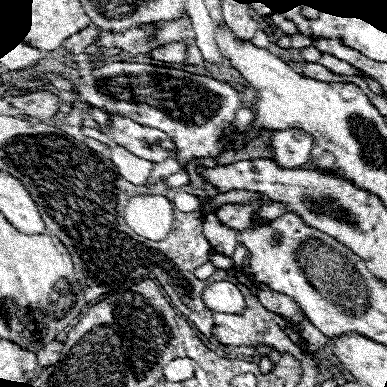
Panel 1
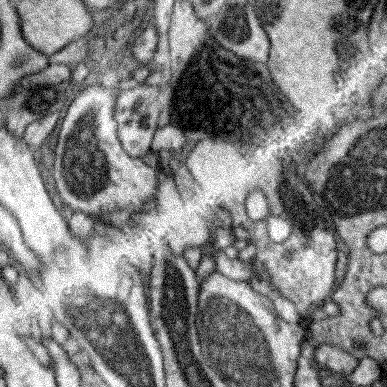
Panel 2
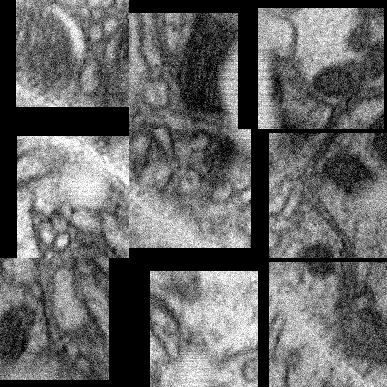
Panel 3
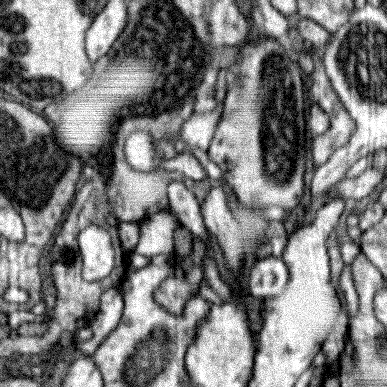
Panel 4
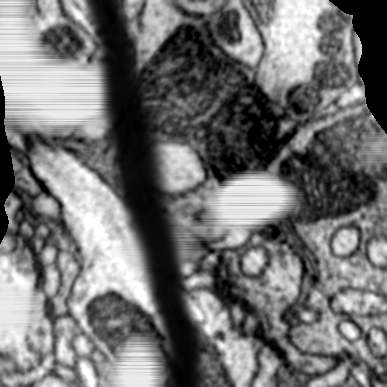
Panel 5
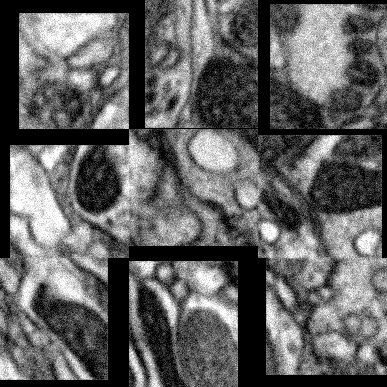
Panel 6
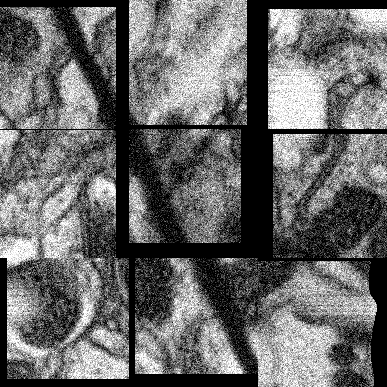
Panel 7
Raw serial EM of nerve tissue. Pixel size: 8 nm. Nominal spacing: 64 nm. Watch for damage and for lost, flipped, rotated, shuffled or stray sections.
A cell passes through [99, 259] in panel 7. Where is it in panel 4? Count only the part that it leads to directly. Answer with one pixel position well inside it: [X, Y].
[319, 121]

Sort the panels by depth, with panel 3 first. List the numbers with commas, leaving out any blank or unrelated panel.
3, 7, 4, 1, 5, 2, 6

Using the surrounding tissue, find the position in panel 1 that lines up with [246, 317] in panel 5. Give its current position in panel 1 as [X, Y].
[275, 308]

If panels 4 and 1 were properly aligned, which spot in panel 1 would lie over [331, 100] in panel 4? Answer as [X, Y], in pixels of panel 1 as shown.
[151, 40]

